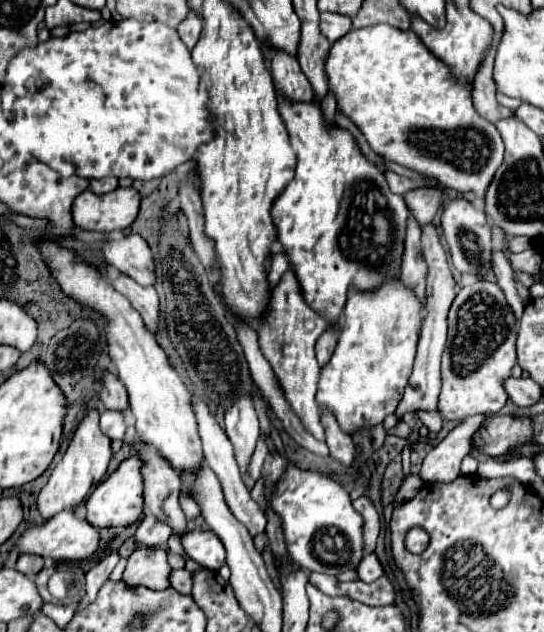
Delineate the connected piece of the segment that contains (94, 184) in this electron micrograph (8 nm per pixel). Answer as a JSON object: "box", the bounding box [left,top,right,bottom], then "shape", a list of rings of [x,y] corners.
{"box":[89,177,117,195],"shape":[[[105,177],[105,179],[91,179],[89,181],[89,189],[97,195],[103,195],[103,193],[109,193],[111,189],[117,187],[117,177]]]}

